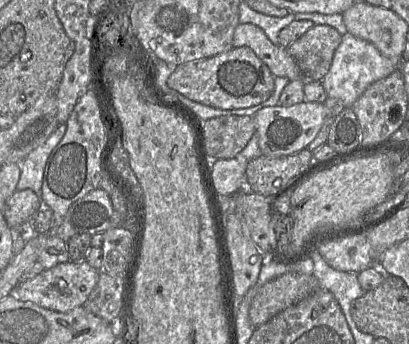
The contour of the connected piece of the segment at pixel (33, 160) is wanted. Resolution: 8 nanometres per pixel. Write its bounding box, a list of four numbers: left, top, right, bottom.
[17,123,66,199]

